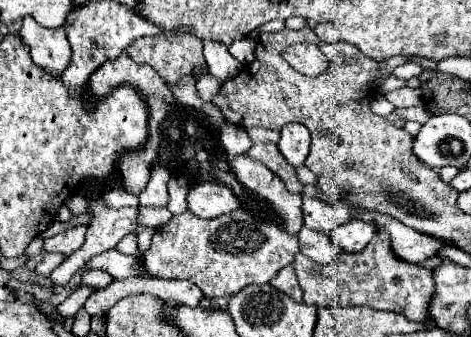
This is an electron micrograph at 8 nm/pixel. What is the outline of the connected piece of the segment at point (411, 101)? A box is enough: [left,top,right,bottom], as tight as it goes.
[385,88,423,108]

